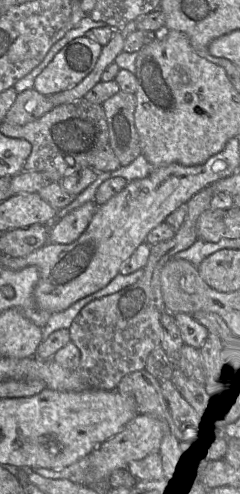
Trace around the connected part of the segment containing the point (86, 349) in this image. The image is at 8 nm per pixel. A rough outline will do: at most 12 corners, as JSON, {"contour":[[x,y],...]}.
{"contour":[[213,186],[187,202],[143,276],[85,305],[69,327],[76,371],[116,390],[161,344],[160,272],[198,239]]}

